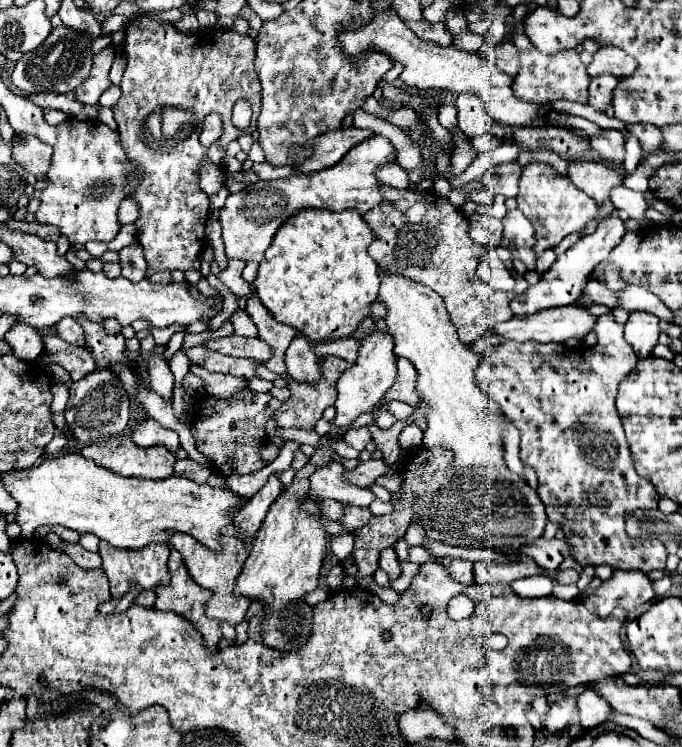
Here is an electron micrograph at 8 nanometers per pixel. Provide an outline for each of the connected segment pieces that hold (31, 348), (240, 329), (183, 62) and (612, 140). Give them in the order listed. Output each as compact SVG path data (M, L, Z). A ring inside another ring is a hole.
M15 324L6 332L6 342L13 355L20 360L34 361L42 353L42 339L37 330L28 324Z
M235 311L229 318L234 334L247 338L258 337L258 329L246 311Z
M156 10L134 16L124 30L124 54L126 54L126 72L120 82L122 96L112 106L114 120L118 124L118 134L122 148L134 168L142 172L140 184L132 190L130 198L140 208L136 220L138 242L144 248L144 258L148 262L148 274L158 270L200 270L200 252L206 246L206 224L210 216L210 198L198 188L198 168L202 162L214 162L220 166L226 156L226 148L232 140L242 136L232 124L232 106L238 98L246 98L252 104L252 122L244 130L252 134L256 130L256 120L260 114L260 82L254 72L256 42L250 36L242 36L236 30L214 30L198 34L182 34L172 22L158 18ZM208 112L222 114L222 136L210 148L204 148L198 140L198 126L202 124Z
M604 130L604 134L590 138L590 148L598 152L602 162L610 168L618 168L624 160L624 134L618 130Z

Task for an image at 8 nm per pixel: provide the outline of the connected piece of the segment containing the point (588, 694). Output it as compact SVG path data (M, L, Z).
M596 690L582 692L578 696L578 708L580 708L580 724L586 730L606 722L610 714L610 704L604 698L600 698Z

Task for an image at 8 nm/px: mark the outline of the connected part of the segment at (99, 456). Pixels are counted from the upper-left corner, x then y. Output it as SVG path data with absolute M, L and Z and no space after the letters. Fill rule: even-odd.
M132 440L96 442L84 446L80 454L116 474L150 478L150 480L162 480L172 476L172 466L176 462L176 456L170 454L166 446L140 448L134 446Z

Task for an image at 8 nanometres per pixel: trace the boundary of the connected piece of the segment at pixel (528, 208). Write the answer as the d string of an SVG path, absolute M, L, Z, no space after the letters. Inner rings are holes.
M528 164L522 170L520 176L520 192L516 196L518 208L524 212L524 216L534 224L536 230L536 244L534 252L542 254L548 248L554 248L560 244L560 240L572 232L578 232L580 224L588 224L592 218L596 218L598 204L586 196L582 190L578 190L568 176L556 174L550 166L546 164ZM558 208L564 208L564 212L558 212ZM568 208L568 216L566 216Z

